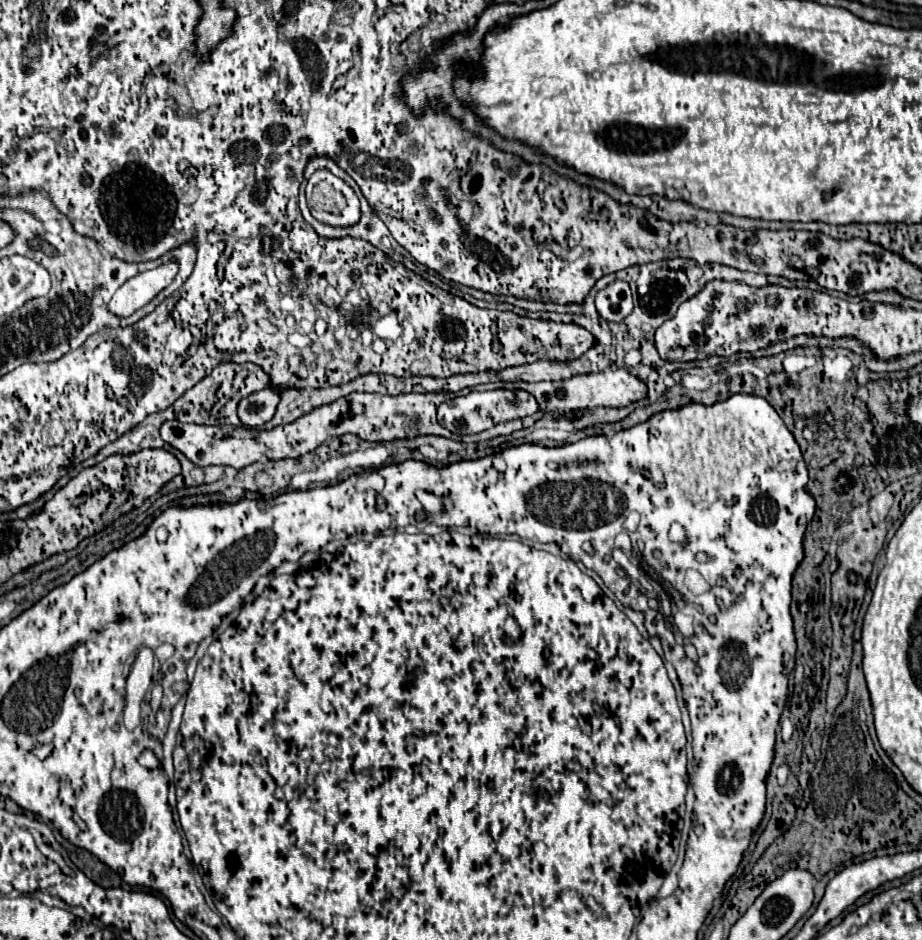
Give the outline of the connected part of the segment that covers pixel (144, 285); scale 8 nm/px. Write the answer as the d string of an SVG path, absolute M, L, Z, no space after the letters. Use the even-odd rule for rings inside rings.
M170 263L132 277L114 293L108 311L116 317L134 315L140 307L148 305L148 301L152 301L166 285L170 285L176 273L178 273L178 265Z

